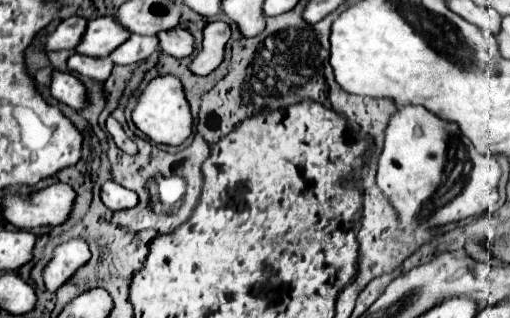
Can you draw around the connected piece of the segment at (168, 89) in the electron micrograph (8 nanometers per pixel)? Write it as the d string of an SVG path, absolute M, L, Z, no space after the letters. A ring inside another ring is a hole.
M161 76L151 80L147 88L141 88L137 108L133 110L133 122L143 134L147 134L157 144L169 144L169 146L183 144L191 136L193 116L181 80L175 76Z

